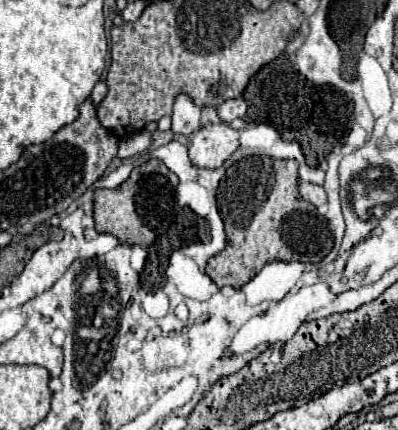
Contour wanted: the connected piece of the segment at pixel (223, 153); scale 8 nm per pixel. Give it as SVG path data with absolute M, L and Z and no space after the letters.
M210 123L192 135L190 161L198 169L218 169L236 149L238 131L228 123Z

